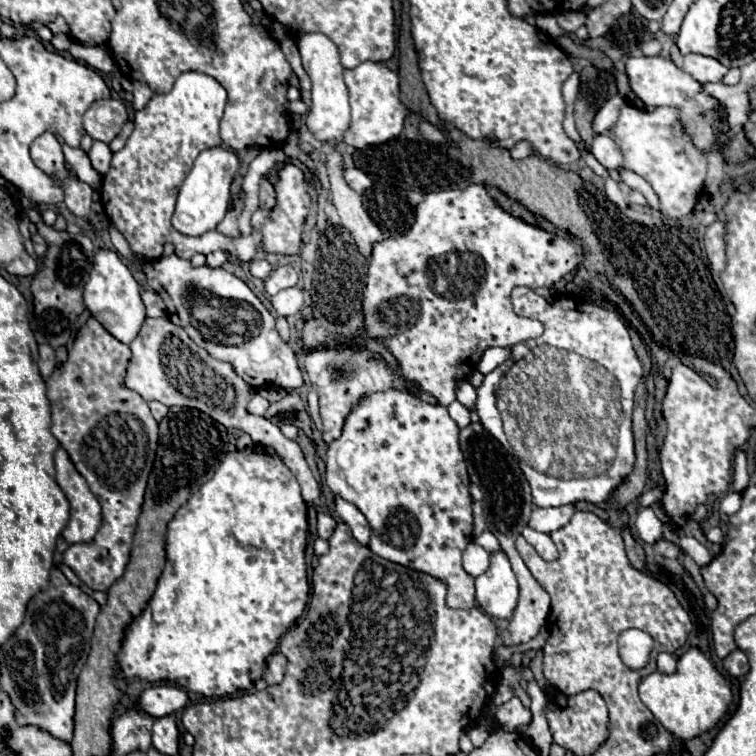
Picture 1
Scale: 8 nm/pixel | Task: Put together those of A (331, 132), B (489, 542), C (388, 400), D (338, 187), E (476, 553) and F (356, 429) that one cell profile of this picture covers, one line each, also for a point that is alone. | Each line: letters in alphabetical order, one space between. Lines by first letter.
A
B
C F
D
E

